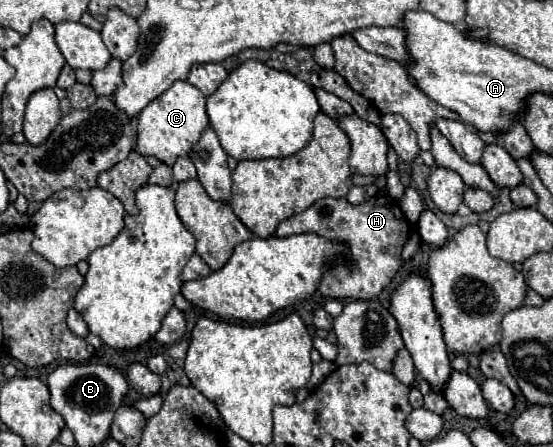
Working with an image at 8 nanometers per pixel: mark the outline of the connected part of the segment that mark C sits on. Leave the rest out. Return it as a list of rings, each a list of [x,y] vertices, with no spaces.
[[[175,81],[165,93],[153,99],[137,117],[137,151],[141,155],[153,155],[159,161],[173,165],[177,157],[187,155],[191,147],[199,141],[203,129],[209,125],[209,117],[205,111],[207,97],[187,81]]]

